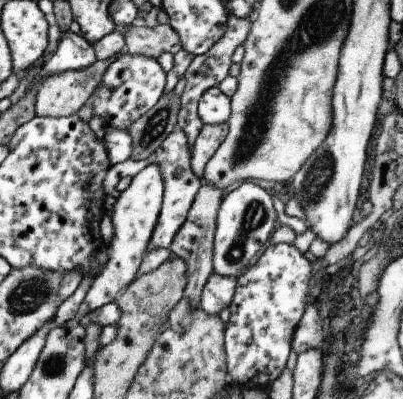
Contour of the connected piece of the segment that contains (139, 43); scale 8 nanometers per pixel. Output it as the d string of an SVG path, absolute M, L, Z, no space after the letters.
M158 24L152 29L130 25L122 28L126 52L157 60L162 53L172 56L181 49L179 38L168 24Z

